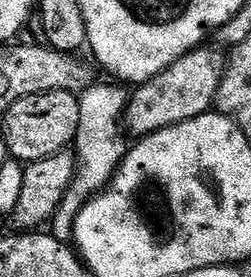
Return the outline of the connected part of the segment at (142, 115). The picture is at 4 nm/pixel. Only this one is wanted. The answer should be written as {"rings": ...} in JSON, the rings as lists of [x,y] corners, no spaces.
{"rings":[[[201,45],[195,51],[188,52],[149,83],[141,83],[133,90],[136,92],[127,100],[126,115],[128,111],[128,127],[136,137],[152,135],[213,110],[220,83],[224,80],[226,55],[223,50],[208,46]]]}

